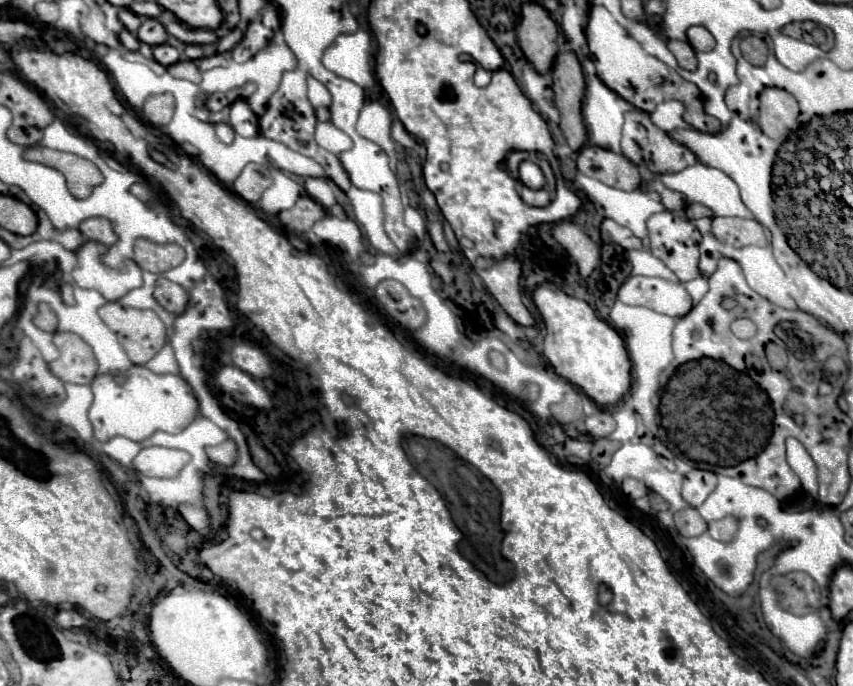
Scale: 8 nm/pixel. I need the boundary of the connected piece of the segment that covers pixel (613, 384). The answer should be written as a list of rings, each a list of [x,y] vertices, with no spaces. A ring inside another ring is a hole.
[[[539,285],[532,298],[547,329],[543,355],[553,365],[555,373],[581,387],[601,407],[617,403],[631,385],[631,361],[619,333],[609,327],[607,321],[599,319],[589,303],[579,297]]]

